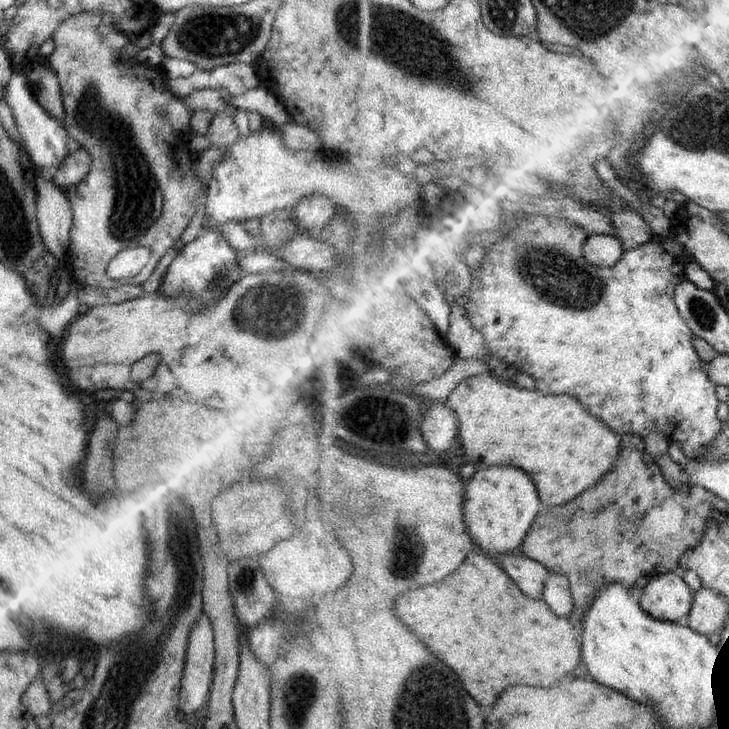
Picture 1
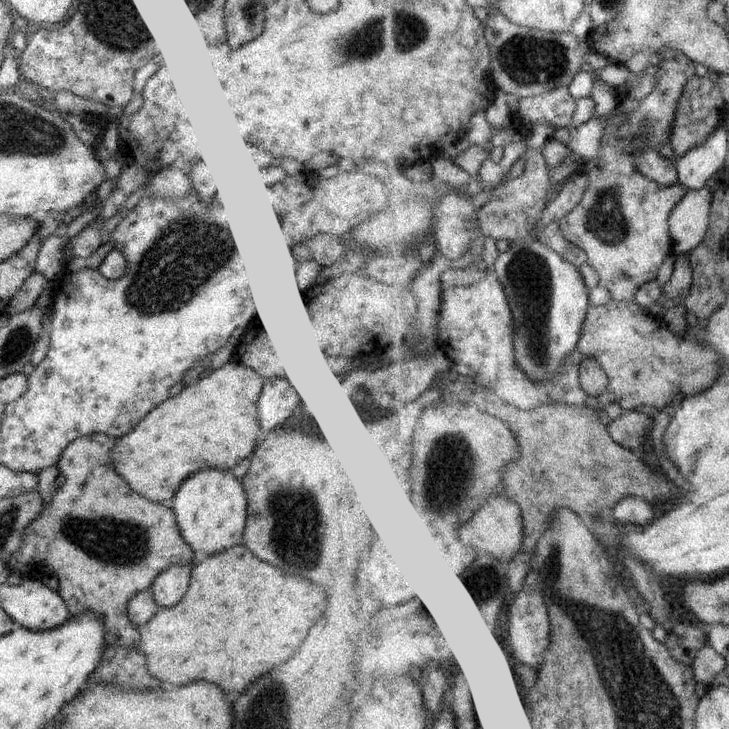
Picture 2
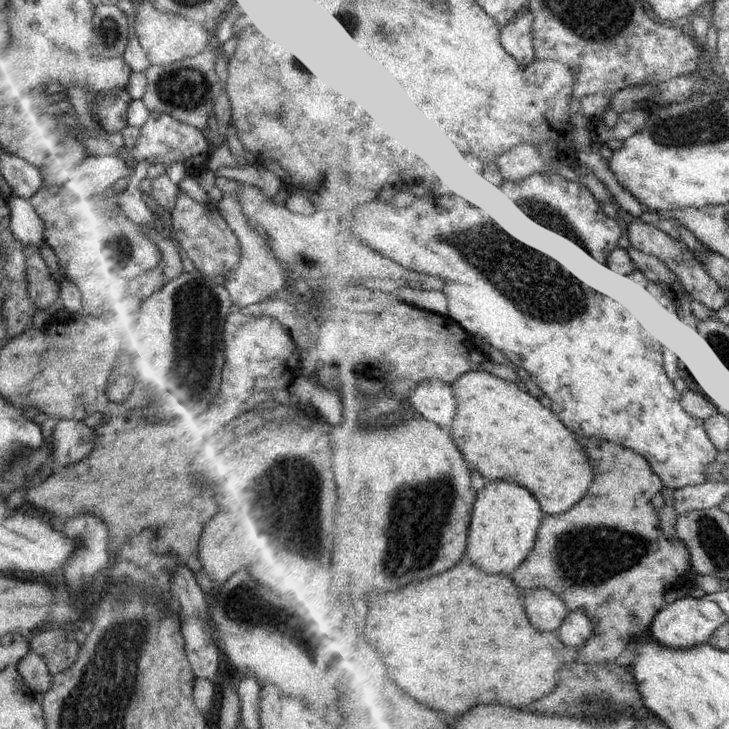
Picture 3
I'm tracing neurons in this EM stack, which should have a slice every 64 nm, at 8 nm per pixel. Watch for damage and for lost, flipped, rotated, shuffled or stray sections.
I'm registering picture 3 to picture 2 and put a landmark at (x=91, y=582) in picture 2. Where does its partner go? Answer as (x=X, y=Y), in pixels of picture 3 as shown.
(x=627, y=594)

